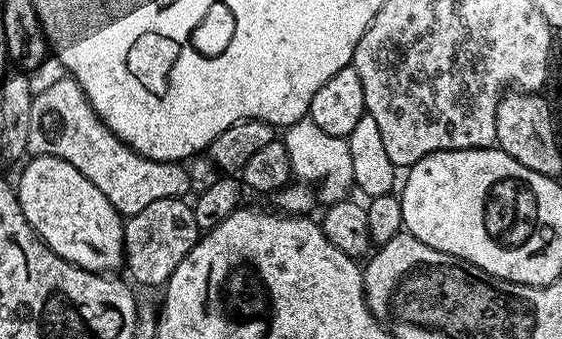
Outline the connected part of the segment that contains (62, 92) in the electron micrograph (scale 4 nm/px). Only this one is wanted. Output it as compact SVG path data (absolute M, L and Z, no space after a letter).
M64 77L65 79L57 79L54 83L49 83L45 88L38 90L33 97L31 105L31 125L27 136L27 145L29 146L28 154L30 156L46 155L47 157L59 157L63 161L67 161L67 165L75 165L75 169L79 169L79 173L83 173L83 177L87 177L87 181L91 181L95 185L95 189L99 189L99 193L103 193L103 197L107 197L107 201L111 201L111 205L115 205L115 209L122 215L128 217L135 213L140 213L142 209L147 209L147 205L152 205L155 201L163 201L164 199L179 199L188 196L189 186L192 185L193 179L189 176L189 171L184 162L168 163L167 161L155 161L143 157L139 153L135 153L128 147L119 137L115 137L115 133L111 133L111 129L107 129L107 125L93 111L93 107L87 101L87 97L83 93L83 89L75 82L72 77Z

